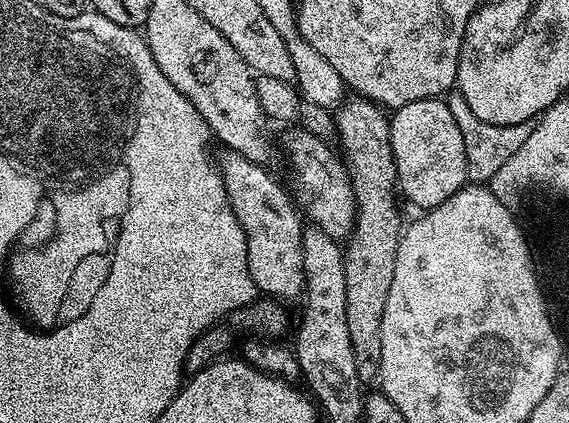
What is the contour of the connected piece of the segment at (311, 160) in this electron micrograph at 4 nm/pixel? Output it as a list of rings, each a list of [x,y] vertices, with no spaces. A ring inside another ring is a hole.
[[[292,129],[295,130],[290,131],[284,138],[284,150],[288,153],[288,162],[292,165],[293,176],[296,177],[295,201],[302,207],[306,218],[308,213],[309,223],[320,226],[322,232],[326,232],[332,238],[347,239],[356,222],[356,197],[348,169],[339,153],[333,150],[332,154],[332,146],[327,141],[312,135],[310,131]]]

